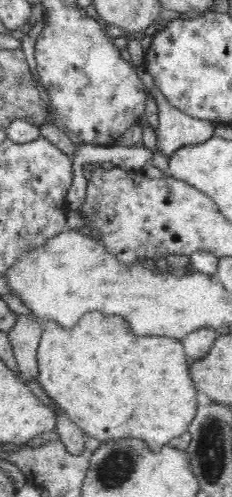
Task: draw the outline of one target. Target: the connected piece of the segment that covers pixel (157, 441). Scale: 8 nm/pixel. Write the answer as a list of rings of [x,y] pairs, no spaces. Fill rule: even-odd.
[[[88,312],[85,313],[76,323],[75,327],[68,330],[60,328],[55,322],[46,323],[42,325],[42,337],[37,343],[37,375],[36,381],[39,383],[42,389],[46,392],[46,395],[61,406],[61,409],[67,413],[67,417],[70,418],[80,429],[85,433],[88,438],[94,437],[98,441],[108,442],[110,439],[141,439],[147,443],[150,451],[154,453],[159,452],[162,447],[168,445],[171,439],[174,439],[187,431],[187,427],[191,424],[195,411],[197,408],[197,395],[198,391],[196,386],[193,385],[191,377],[188,374],[188,360],[185,355],[185,351],[182,343],[167,336],[157,337],[136,337],[136,335],[128,335],[128,331],[124,331],[124,327],[116,327],[116,325],[128,325],[122,323],[120,317],[117,315],[106,315],[104,312]]]

